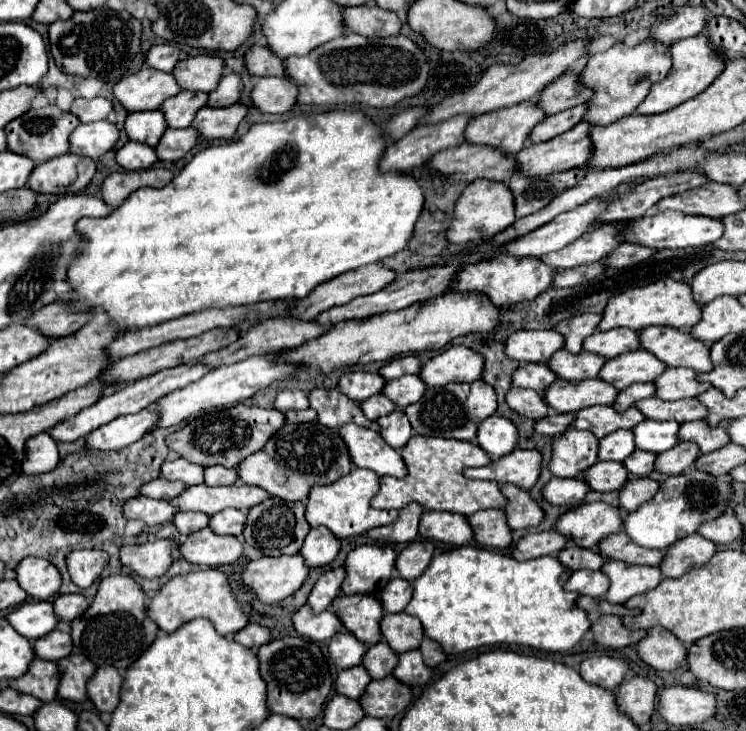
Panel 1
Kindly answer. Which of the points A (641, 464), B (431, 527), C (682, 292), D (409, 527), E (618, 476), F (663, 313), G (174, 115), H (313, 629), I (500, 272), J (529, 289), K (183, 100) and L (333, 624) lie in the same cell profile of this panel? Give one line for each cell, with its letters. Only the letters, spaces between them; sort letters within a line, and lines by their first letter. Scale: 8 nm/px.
A
B
C F
D
E
G K
H L
I J

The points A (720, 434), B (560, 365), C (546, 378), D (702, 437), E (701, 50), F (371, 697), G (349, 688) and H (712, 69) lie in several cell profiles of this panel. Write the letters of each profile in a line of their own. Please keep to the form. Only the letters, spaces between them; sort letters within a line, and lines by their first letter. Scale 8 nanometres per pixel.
A D
B
C
E H
F
G

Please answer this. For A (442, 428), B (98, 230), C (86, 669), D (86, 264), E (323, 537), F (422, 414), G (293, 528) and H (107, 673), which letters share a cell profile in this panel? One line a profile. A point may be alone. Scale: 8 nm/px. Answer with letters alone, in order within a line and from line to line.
A F
B D
C
E
G
H

